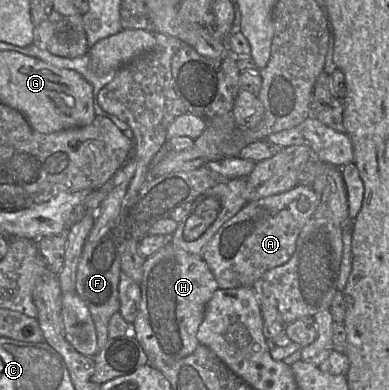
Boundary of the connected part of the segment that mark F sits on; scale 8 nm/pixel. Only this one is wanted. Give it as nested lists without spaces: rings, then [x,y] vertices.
[[[205,165],[190,171],[171,172],[157,177],[149,177],[137,193],[123,205],[115,219],[96,234],[89,232],[77,266],[75,291],[88,307],[95,323],[98,351],[109,338],[110,318],[120,310],[121,257],[128,242],[141,241],[158,220],[169,218],[177,207],[193,202],[207,189],[229,180],[231,179],[210,170]]]

